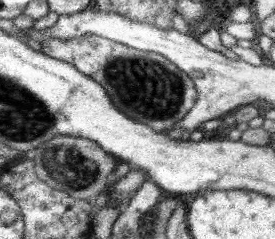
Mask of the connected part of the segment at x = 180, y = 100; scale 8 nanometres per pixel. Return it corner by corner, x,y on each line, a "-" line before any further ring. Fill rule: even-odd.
85,34
83,37
67,40
49,36
49,38
45,38
41,42
41,49
47,56
59,59
59,61
66,61
83,72
83,74
98,81
123,112
134,120
150,125
155,131
167,132
171,130
195,104
197,89
195,89
191,77
187,73
183,73
177,65
173,65
167,57
163,57
159,53
139,51
139,49
127,47
127,45
108,40
106,37
96,36
95,34

